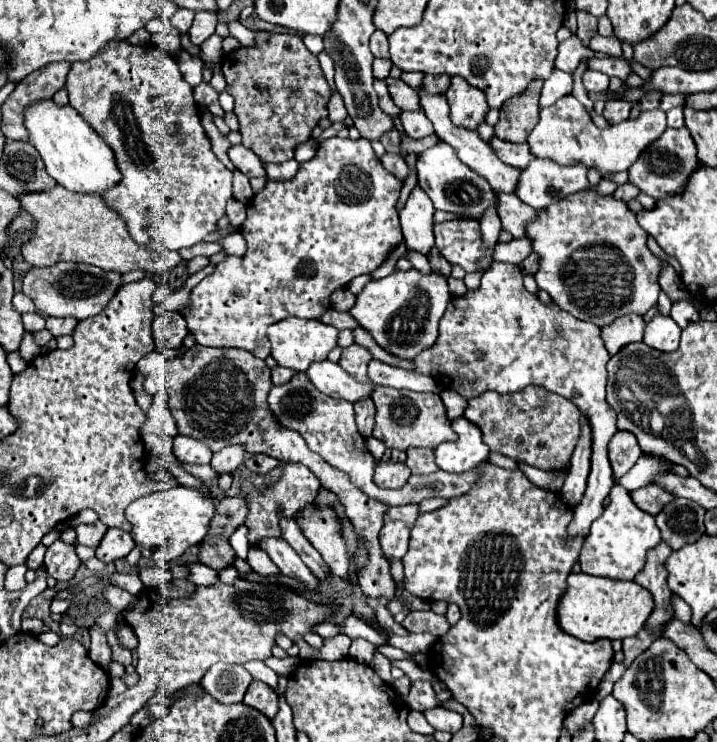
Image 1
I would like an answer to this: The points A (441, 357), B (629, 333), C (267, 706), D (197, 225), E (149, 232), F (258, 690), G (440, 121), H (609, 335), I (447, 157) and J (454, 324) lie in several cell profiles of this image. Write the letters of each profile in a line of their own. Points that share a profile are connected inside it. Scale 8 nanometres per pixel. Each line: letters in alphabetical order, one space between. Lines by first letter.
A J
B H
C F
D E
G
I

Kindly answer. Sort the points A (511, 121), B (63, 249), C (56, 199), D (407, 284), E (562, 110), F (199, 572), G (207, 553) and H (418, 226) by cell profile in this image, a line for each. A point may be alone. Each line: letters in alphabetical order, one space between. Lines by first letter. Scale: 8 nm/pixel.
A
B C
D
E
F
G
H

